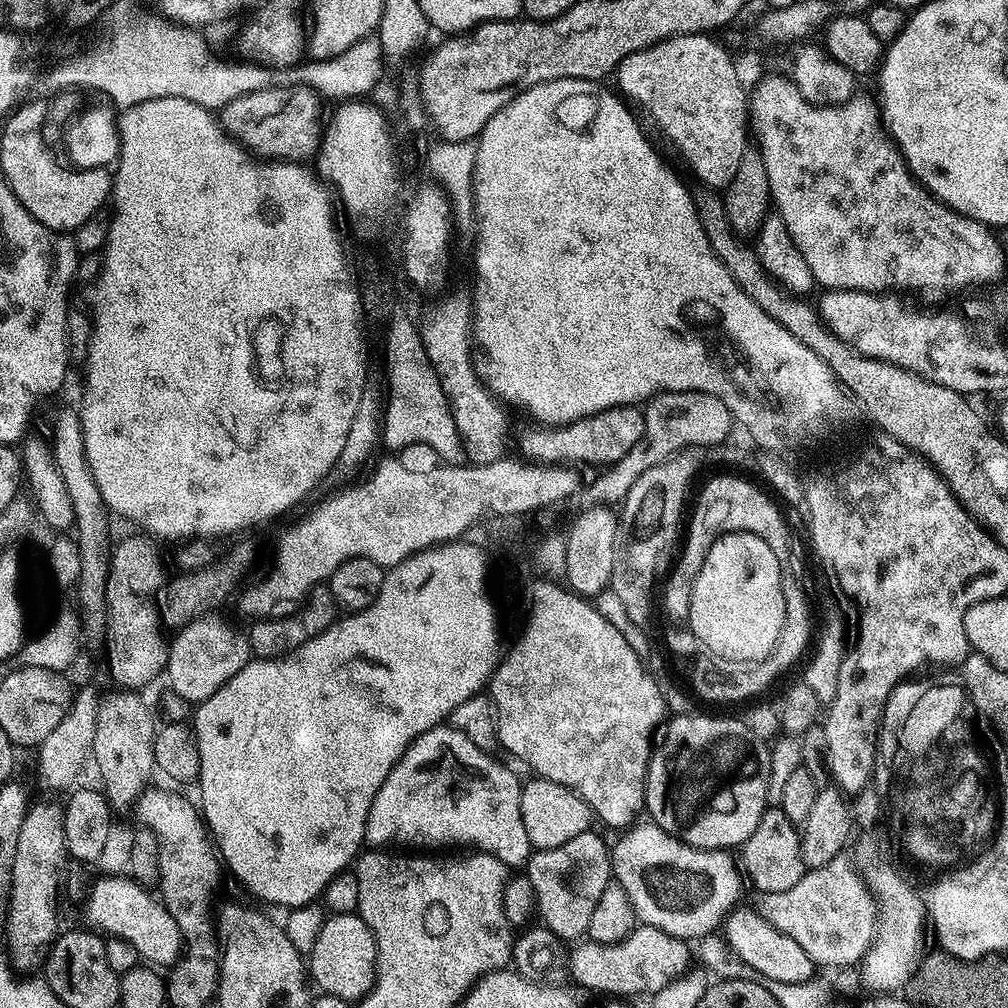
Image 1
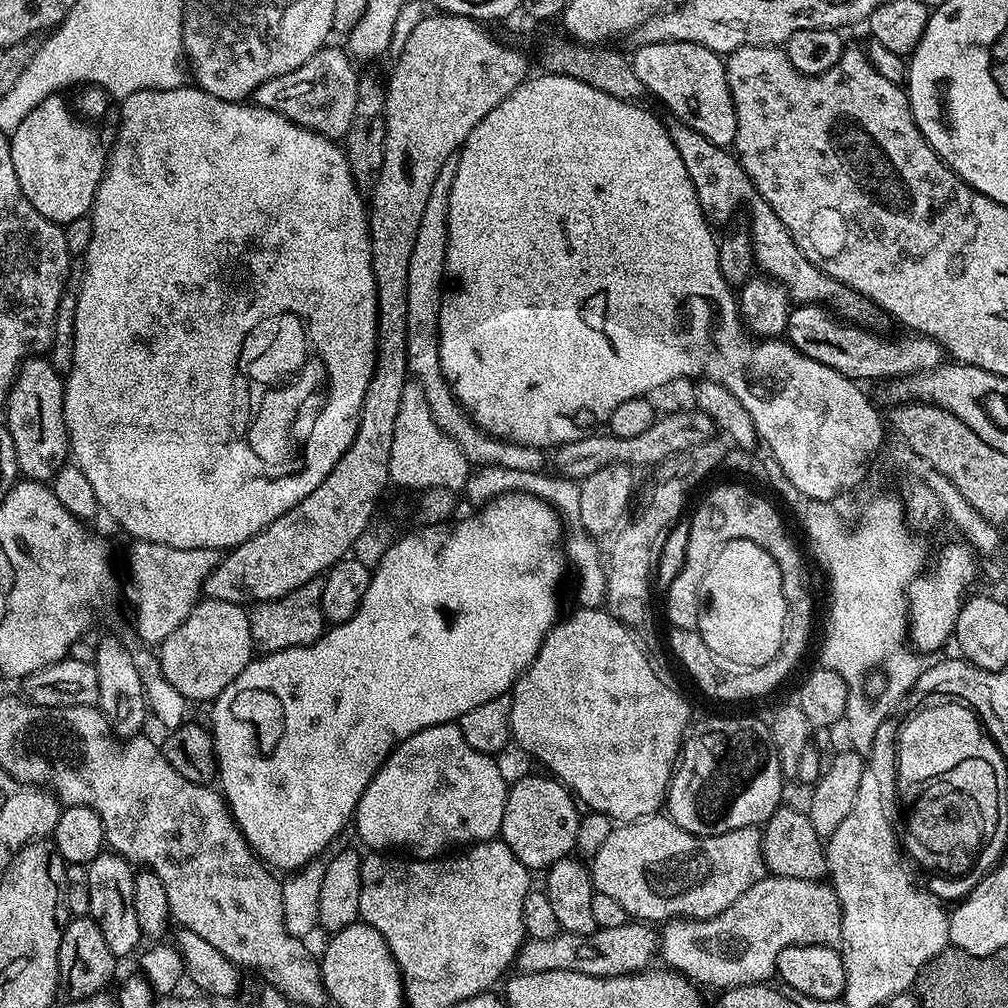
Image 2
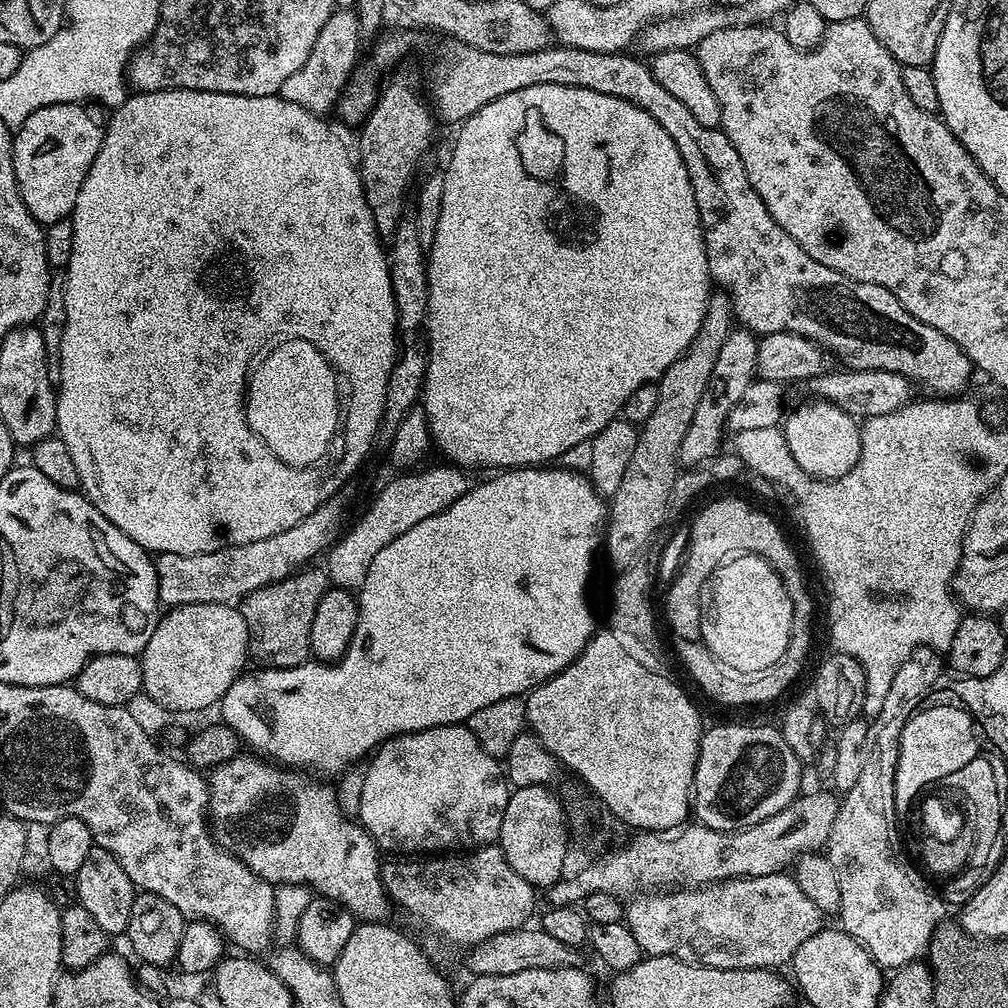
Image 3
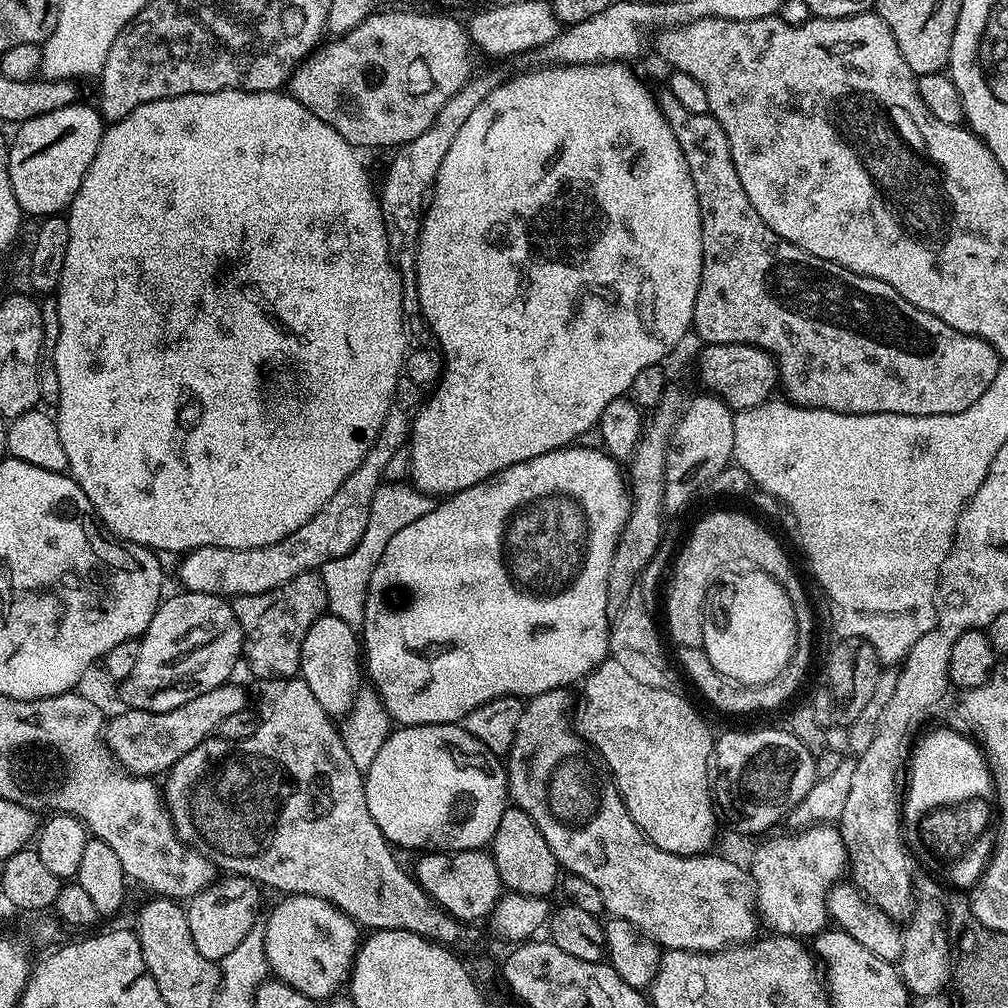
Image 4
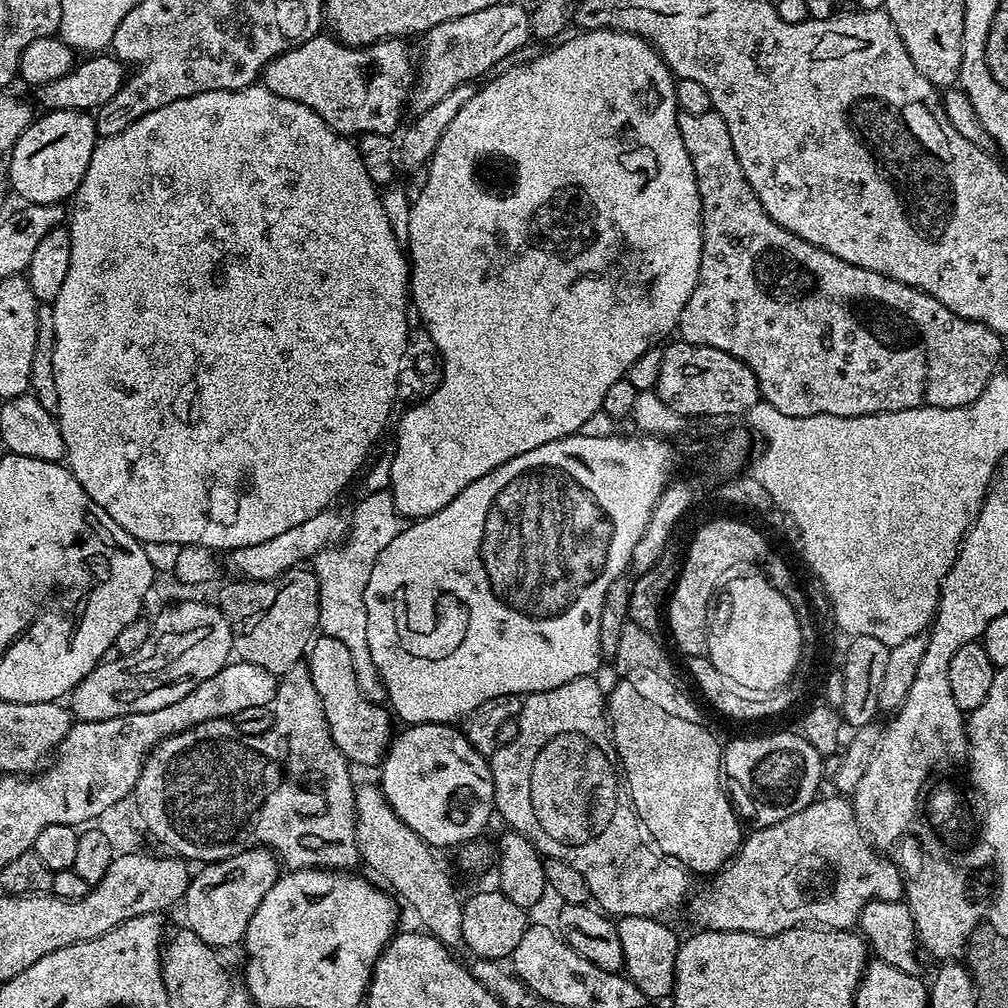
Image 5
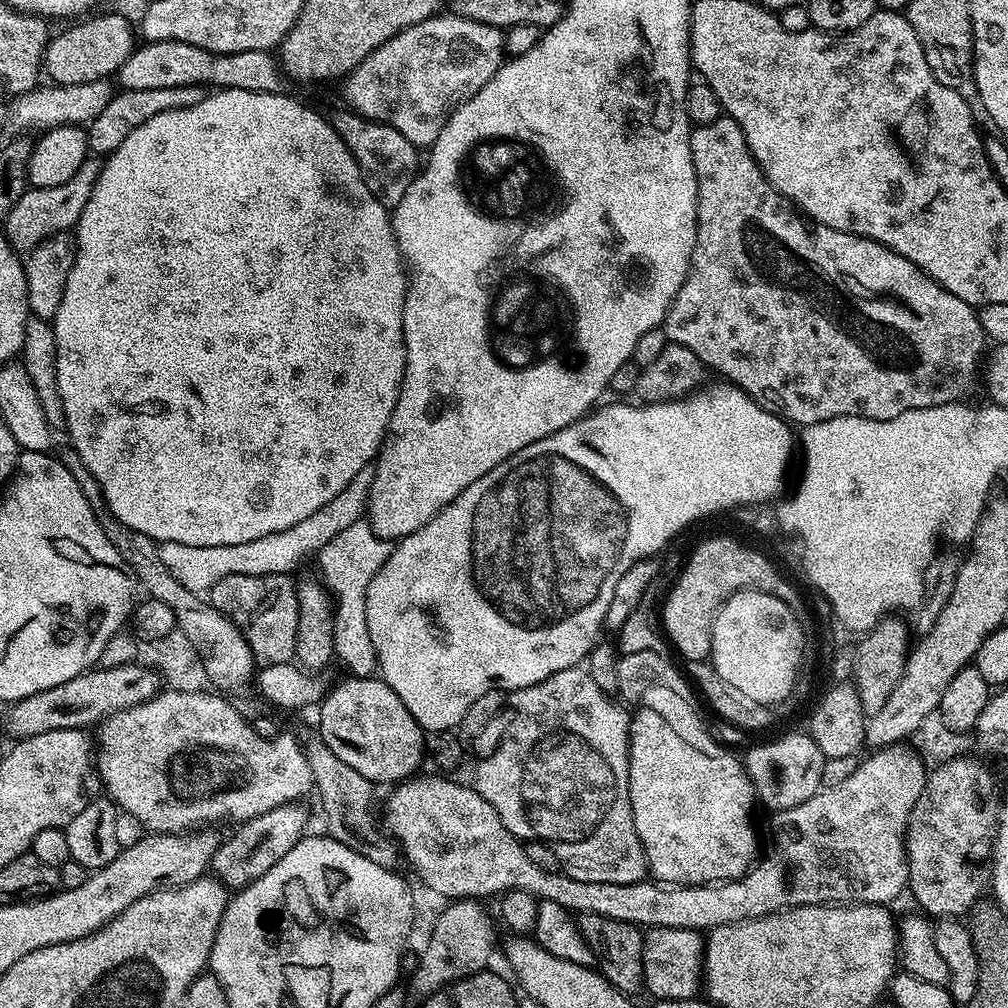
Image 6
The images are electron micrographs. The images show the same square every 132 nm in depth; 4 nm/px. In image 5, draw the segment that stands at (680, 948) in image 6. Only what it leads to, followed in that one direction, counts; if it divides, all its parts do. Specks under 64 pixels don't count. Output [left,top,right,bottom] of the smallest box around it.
[615,916,682,1001]

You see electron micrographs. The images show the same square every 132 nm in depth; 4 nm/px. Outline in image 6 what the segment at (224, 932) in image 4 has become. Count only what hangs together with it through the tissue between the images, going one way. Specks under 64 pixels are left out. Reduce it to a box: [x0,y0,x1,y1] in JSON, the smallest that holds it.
[210,803,308,890]

